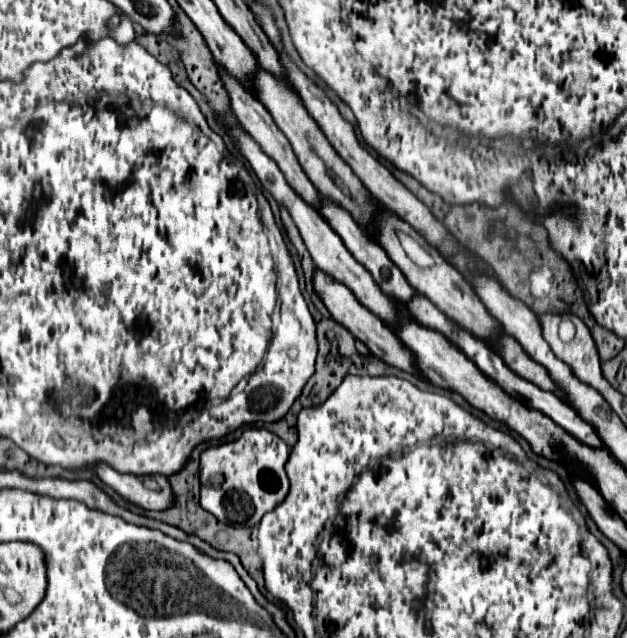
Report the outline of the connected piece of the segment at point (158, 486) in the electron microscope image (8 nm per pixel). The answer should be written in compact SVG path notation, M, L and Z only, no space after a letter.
M96 465L94 473L118 491L124 499L150 509L150 511L166 511L174 507L174 493L166 477L162 475L124 475L108 465Z

